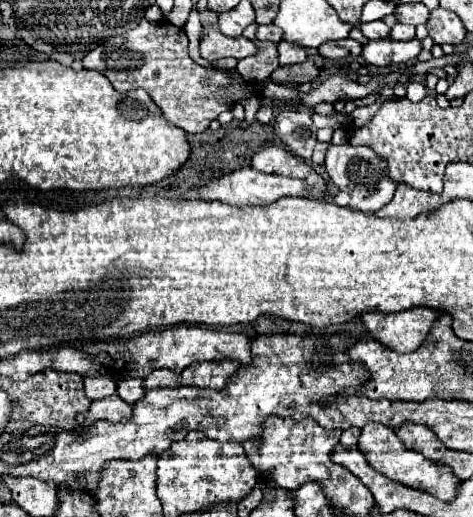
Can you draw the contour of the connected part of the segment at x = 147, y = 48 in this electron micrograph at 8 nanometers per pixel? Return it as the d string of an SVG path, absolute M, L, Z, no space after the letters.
M141 20L137 28L127 30L115 40L107 40L85 54L83 66L97 70L109 78L115 90L127 92L143 88L151 100L161 108L163 118L185 130L185 132L203 132L209 128L209 122L221 112L229 110L235 102L245 100L245 120L249 125L255 121L255 112L263 104L259 86L255 92L251 88L243 90L237 80L229 78L225 72L215 68L203 68L195 64L187 54L187 36L183 28L177 28L169 22L147 22Z

